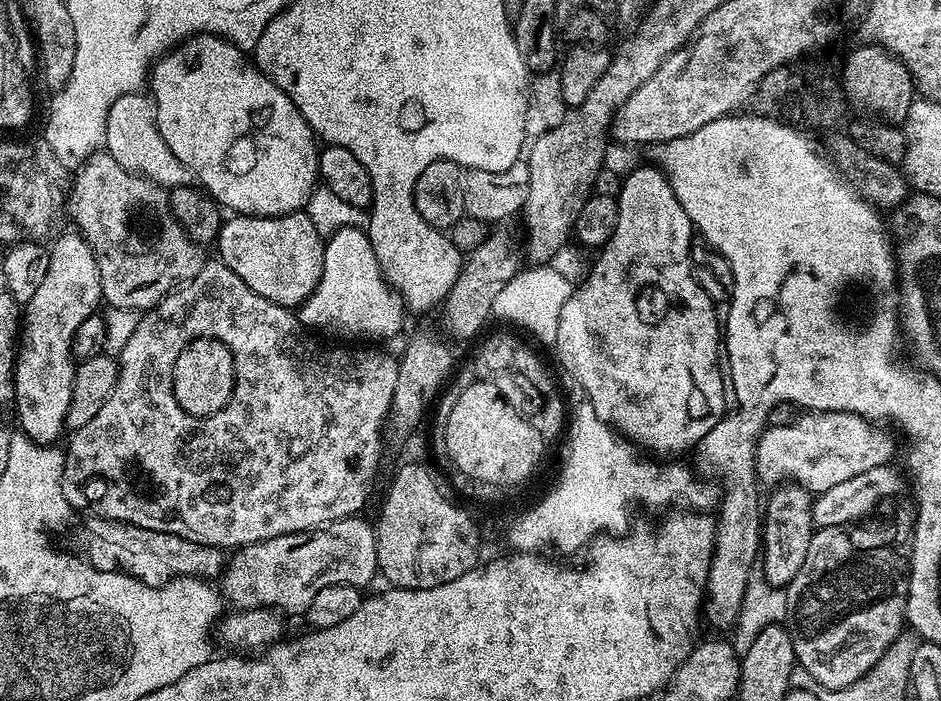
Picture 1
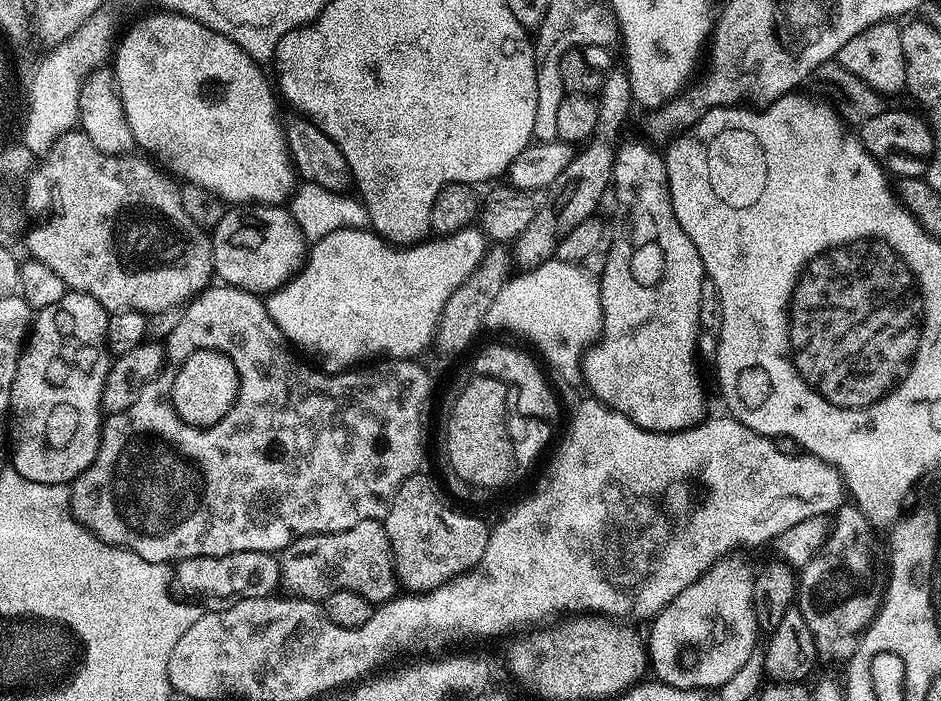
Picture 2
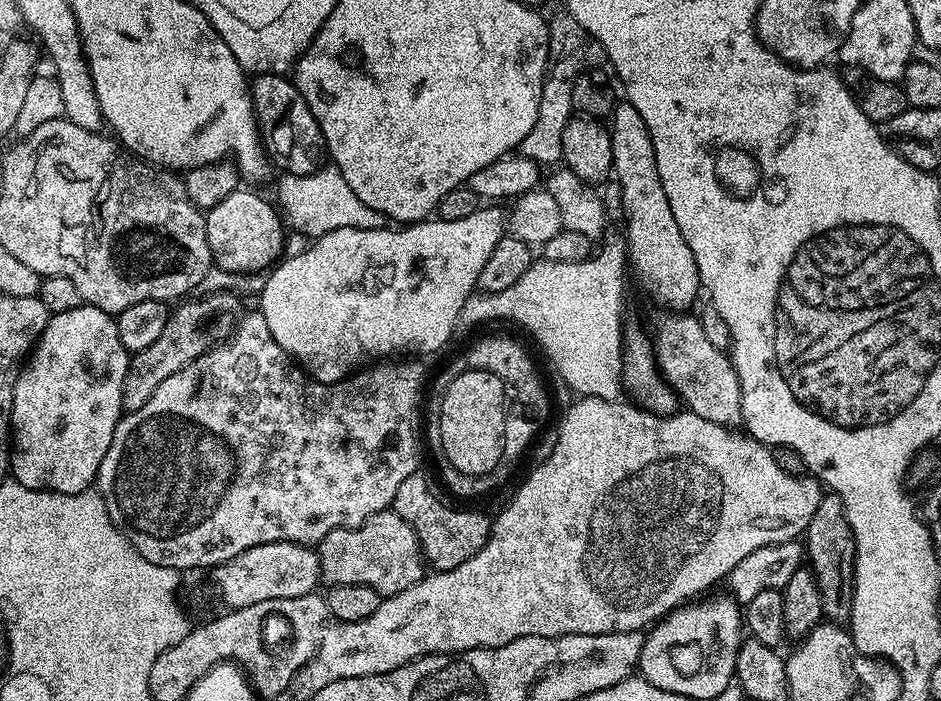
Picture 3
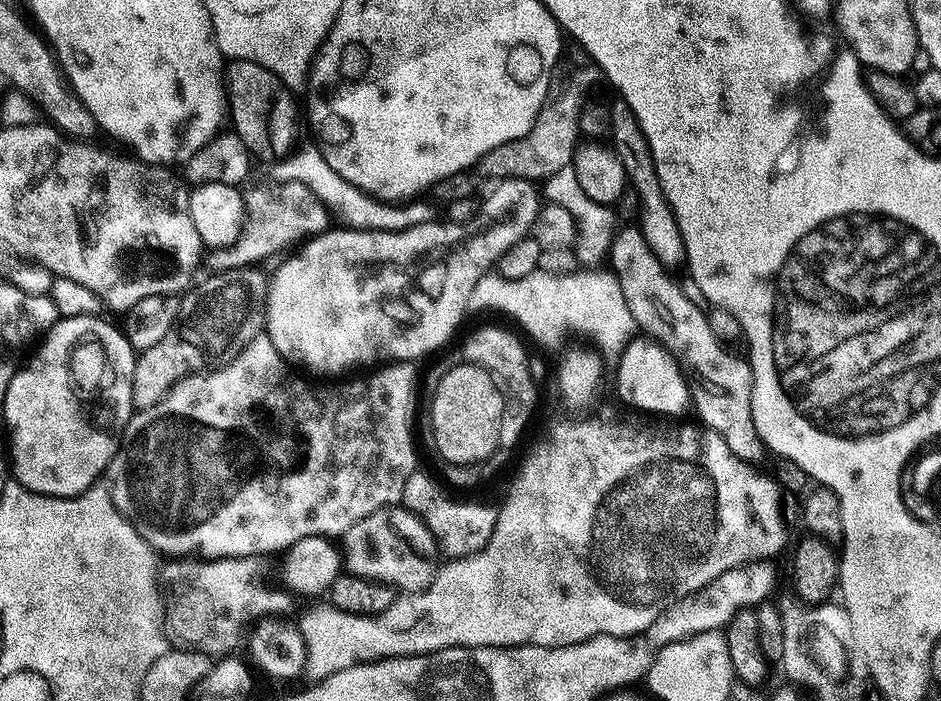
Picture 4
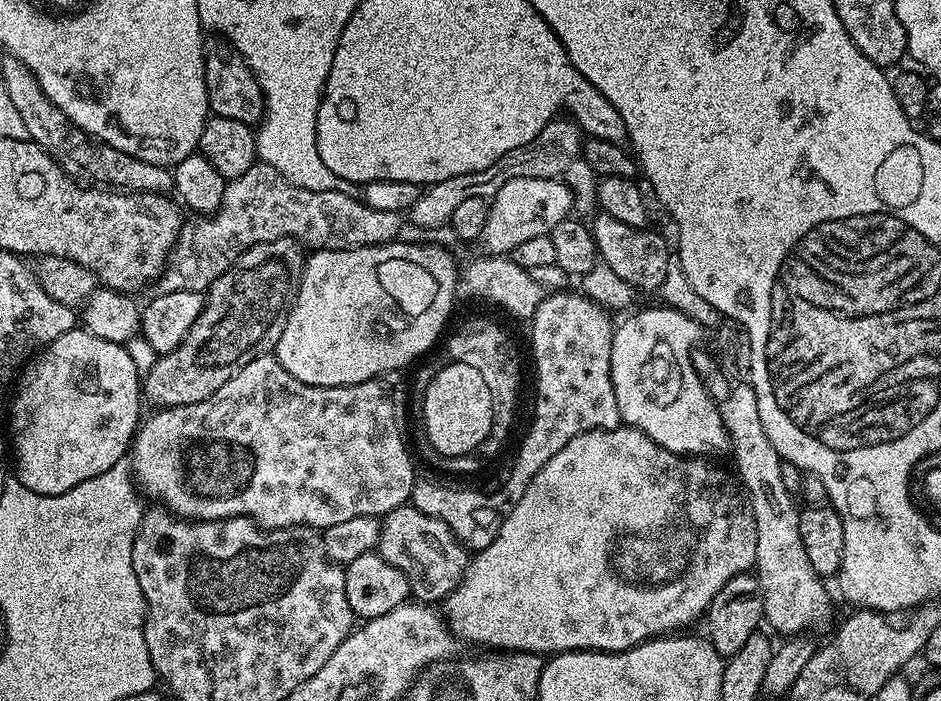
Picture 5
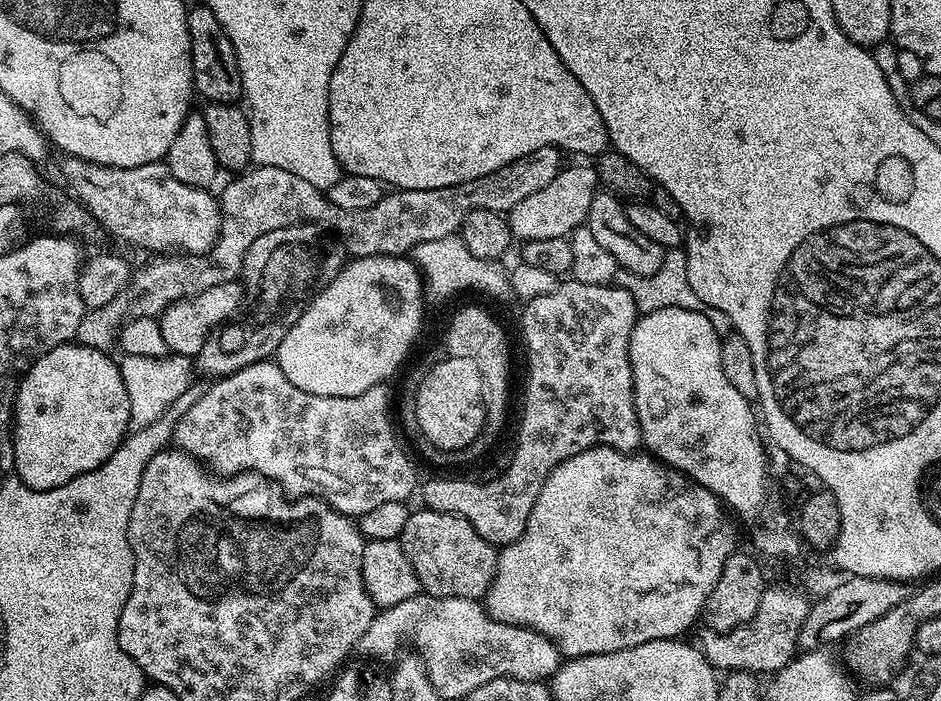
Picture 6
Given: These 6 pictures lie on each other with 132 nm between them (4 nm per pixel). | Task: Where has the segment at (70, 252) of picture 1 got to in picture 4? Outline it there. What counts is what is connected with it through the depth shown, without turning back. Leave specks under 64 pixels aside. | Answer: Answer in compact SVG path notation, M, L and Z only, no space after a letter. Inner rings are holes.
M65 316L57 319L56 325L49 332L45 332L39 341L38 347L35 349L37 352L32 357L30 357L31 355L27 357L27 360L29 359L28 368L24 368L25 366L17 367L14 378L6 390L6 398L2 402L2 408L4 408L4 420L8 423L8 440L12 443L10 472L26 490L37 492L43 496L76 496L79 492L85 492L107 473L112 459L116 457L116 451L120 448L120 438L124 435L124 428L134 411L132 379L134 378L137 353L117 325L115 328L112 324L100 324L100 322L99 317L93 316Z

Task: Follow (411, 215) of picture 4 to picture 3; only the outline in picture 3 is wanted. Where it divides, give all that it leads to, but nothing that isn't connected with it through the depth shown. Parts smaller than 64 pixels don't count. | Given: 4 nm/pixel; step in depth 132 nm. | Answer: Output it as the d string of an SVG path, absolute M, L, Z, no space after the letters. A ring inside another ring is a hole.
M322 166L317 172L311 172L309 176L293 176L284 174L277 186L276 192L280 195L286 224L289 229L301 232L307 238L325 236L334 230L343 228L371 228L383 229L386 218L378 210L370 210L354 190L350 190L350 182L342 178L342 174L335 166Z

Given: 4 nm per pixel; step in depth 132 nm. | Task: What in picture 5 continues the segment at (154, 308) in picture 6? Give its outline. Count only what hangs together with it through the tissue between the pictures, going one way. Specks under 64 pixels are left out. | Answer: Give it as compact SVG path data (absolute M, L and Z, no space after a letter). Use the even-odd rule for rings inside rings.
M568 118L554 119L529 144L518 150L510 150L498 162L486 166L486 170L446 178L442 182L431 185L423 193L423 199L412 206L410 217L420 228L436 228L439 224L447 225L451 221L454 206L459 206L465 198L471 196L491 198L503 184L510 182L512 178L554 180L563 177L566 166L570 166L570 162L581 159L580 139L582 139L582 133L579 124ZM259 162L250 166L246 174L227 181L224 185L222 202L218 210L211 214L200 214L195 218L185 219L180 225L180 237L172 247L164 271L156 282L159 293L172 292L204 292L222 274L231 272L234 265L256 244L269 244L271 240L291 236L308 250L342 250L343 248L361 248L367 244L386 244L395 241L401 234L399 212L375 212L364 203L363 199L338 190L306 190L302 186L294 186L274 166Z

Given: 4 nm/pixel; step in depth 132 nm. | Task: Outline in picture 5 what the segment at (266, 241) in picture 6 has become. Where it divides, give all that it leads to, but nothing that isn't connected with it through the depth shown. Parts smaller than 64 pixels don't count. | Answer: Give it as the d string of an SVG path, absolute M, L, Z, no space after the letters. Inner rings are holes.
M291 236L271 240L269 244L256 244L244 253L239 266L222 274L208 287L202 314L198 314L198 322L190 326L186 338L177 348L170 350L170 354L157 356L153 368L143 373L143 399L160 408L177 408L183 404L202 402L210 398L214 390L221 388L249 360L257 354L267 353L270 341L282 338L282 330L288 321L288 309L292 307L296 292L300 289L305 259L305 249Z

